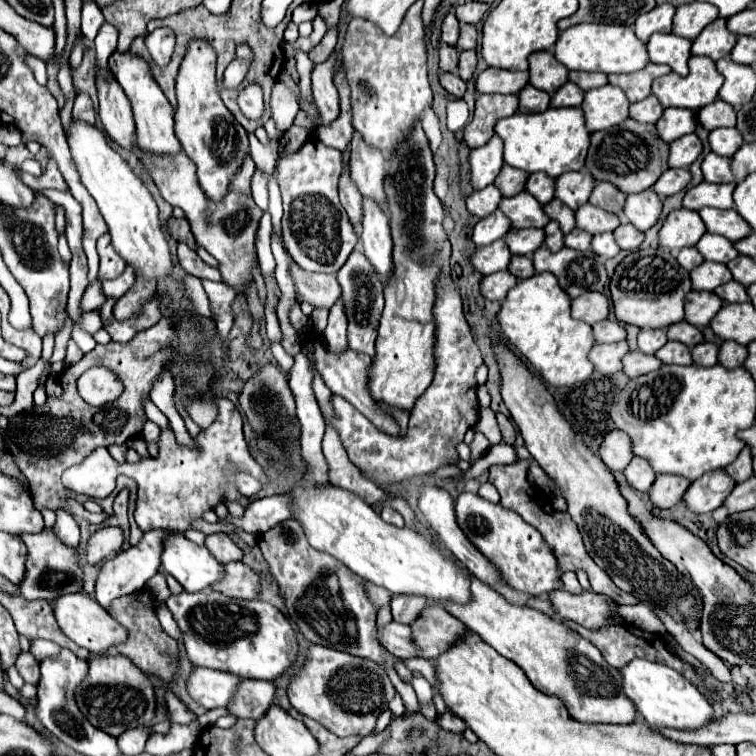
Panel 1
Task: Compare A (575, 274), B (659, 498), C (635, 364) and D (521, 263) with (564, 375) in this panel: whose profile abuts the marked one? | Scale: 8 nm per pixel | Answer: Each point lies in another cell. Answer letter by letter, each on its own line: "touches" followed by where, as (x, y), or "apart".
A: touches (557, 281)
B: apart
C: apart
D: touches (528, 277)

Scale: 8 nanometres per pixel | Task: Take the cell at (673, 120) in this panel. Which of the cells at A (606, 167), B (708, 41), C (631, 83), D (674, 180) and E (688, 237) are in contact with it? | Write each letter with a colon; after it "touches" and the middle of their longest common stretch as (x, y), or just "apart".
A: touches (660, 135)
B: apart
C: apart
D: apart
E: apart

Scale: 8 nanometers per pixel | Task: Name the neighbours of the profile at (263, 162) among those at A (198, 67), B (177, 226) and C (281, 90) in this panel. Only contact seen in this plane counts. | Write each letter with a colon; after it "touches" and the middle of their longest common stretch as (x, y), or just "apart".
A: touches (248, 143)
B: apart
C: touches (275, 128)

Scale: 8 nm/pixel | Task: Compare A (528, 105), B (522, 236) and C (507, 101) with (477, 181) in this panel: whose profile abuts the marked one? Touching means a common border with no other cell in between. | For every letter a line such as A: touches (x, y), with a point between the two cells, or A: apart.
A: apart
B: apart
C: touches (485, 142)

